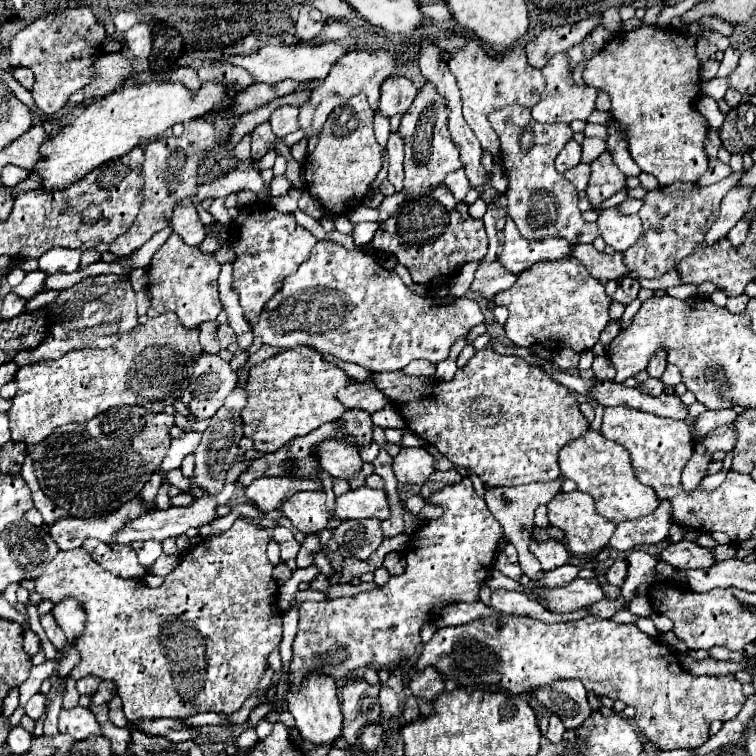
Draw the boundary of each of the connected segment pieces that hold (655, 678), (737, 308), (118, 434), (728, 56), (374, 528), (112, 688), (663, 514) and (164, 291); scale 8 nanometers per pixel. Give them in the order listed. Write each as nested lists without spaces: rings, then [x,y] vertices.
[[[502,614],[492,620],[476,620],[464,626],[438,628],[430,642],[424,644],[416,666],[420,672],[426,668],[438,670],[446,682],[466,692],[498,686],[510,694],[524,694],[548,686],[556,680],[576,678],[586,686],[588,692],[594,692],[598,698],[608,696],[612,700],[622,700],[626,706],[634,706],[636,728],[660,750],[692,750],[702,746],[708,740],[710,724],[714,720],[726,722],[736,718],[746,700],[742,694],[742,684],[734,676],[692,676],[682,668],[678,656],[670,652],[666,644],[652,640],[648,634],[640,632],[636,624],[616,624],[602,618],[584,618],[566,624],[544,624],[528,616]]]
[[[746,294],[736,296],[736,298],[728,298],[728,302],[726,302],[726,310],[732,312],[732,314],[740,314],[740,312],[744,312],[748,300],[750,300],[750,298],[748,298]]]
[[[140,406],[112,408],[108,412],[102,412],[88,424],[66,424],[64,428],[58,428],[42,444],[28,448],[28,454],[34,460],[34,470],[44,494],[50,496],[56,506],[64,508],[74,518],[104,518],[116,512],[122,504],[140,496],[144,484],[160,468],[164,456],[168,454],[172,426],[174,416],[166,412],[154,414]]]
[[[728,48],[724,52],[724,58],[722,58],[722,64],[720,64],[720,70],[718,70],[716,78],[728,78],[728,74],[736,68],[738,58],[740,58],[740,52],[736,48]]]
[[[374,518],[366,520],[344,520],[338,528],[324,529],[317,532],[322,545],[328,544],[330,538],[338,542],[338,552],[348,558],[354,556],[358,560],[368,560],[370,554],[382,544],[382,522]]]
[[[102,680],[96,694],[92,696],[92,704],[108,704],[116,694],[116,684],[108,682],[108,680]]]
[[[662,500],[656,512],[648,514],[646,518],[618,523],[610,538],[610,546],[626,552],[642,544],[654,544],[668,536],[670,526],[672,526],[672,506],[668,500]]]
[[[172,234],[162,248],[154,254],[150,268],[148,268],[148,294],[150,294],[150,308],[148,316],[160,316],[164,312],[174,312],[182,326],[198,328],[202,322],[216,320],[216,316],[224,310],[218,292],[218,276],[220,264],[214,260],[212,254],[204,254],[194,246],[188,246],[180,236]]]

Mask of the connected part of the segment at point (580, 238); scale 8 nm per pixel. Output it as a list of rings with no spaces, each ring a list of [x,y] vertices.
[[[508,106],[488,116],[492,128],[500,138],[502,166],[508,178],[508,216],[516,222],[520,234],[528,240],[544,240],[548,236],[564,238],[568,242],[592,244],[600,232],[594,222],[584,222],[578,210],[578,192],[562,174],[554,170],[554,158],[572,138],[568,124],[540,124],[534,122],[530,110]]]

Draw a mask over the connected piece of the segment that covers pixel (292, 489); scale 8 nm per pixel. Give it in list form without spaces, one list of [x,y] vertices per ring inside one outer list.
[[[258,478],[246,488],[246,496],[262,512],[272,512],[302,490],[322,490],[322,483],[296,478]]]

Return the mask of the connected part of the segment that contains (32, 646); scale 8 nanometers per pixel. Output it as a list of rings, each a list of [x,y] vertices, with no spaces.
[[[26,630],[24,632],[24,650],[34,656],[38,650],[40,650],[40,638],[32,632],[32,630]]]

